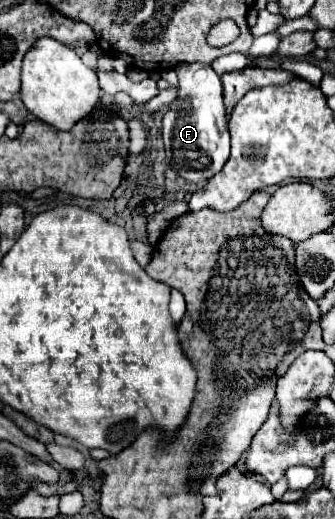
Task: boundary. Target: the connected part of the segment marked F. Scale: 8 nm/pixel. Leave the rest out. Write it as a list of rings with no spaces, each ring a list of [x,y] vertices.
[[[183,63],[175,67],[179,77],[179,97],[163,117],[163,141],[169,163],[187,183],[207,183],[229,159],[229,133],[223,109],[221,77],[211,65]]]

